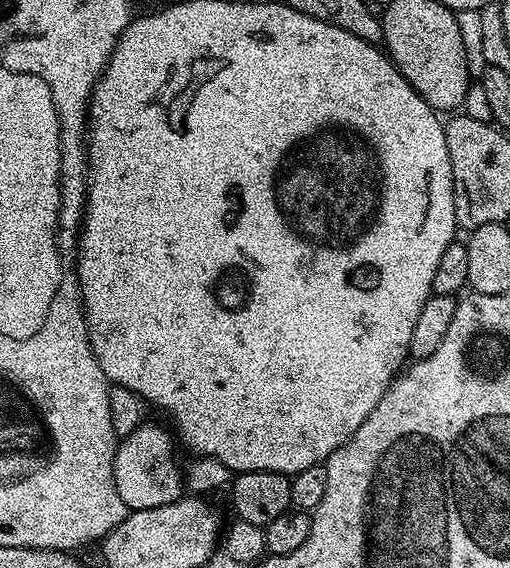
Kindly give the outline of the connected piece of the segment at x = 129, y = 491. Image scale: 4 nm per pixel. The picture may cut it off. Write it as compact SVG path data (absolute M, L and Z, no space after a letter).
M141 426L118 441L113 462L113 482L117 486L117 494L121 494L121 502L132 512L137 510L153 510L153 506L165 506L169 502L180 499L185 492L185 476L181 464L175 461L175 448L163 428L147 428Z

